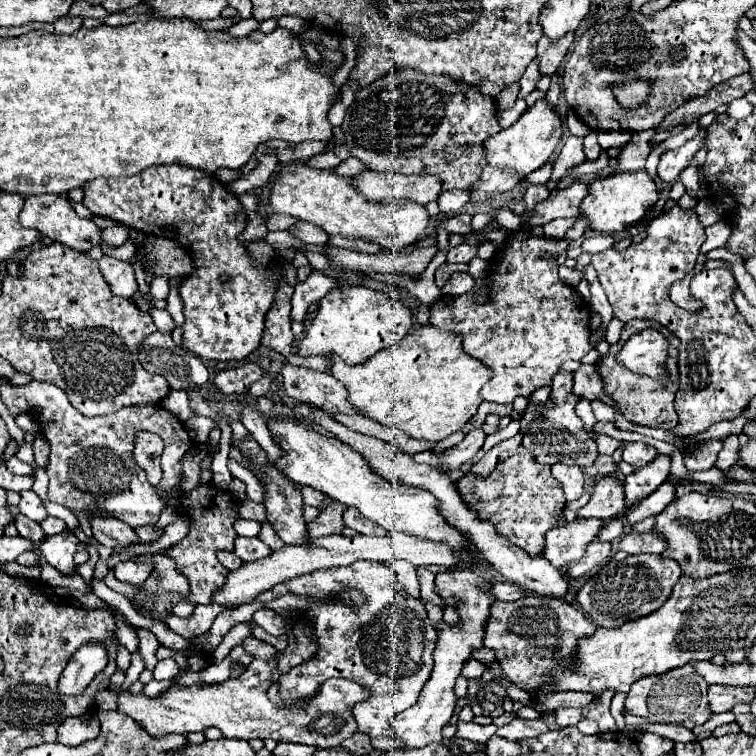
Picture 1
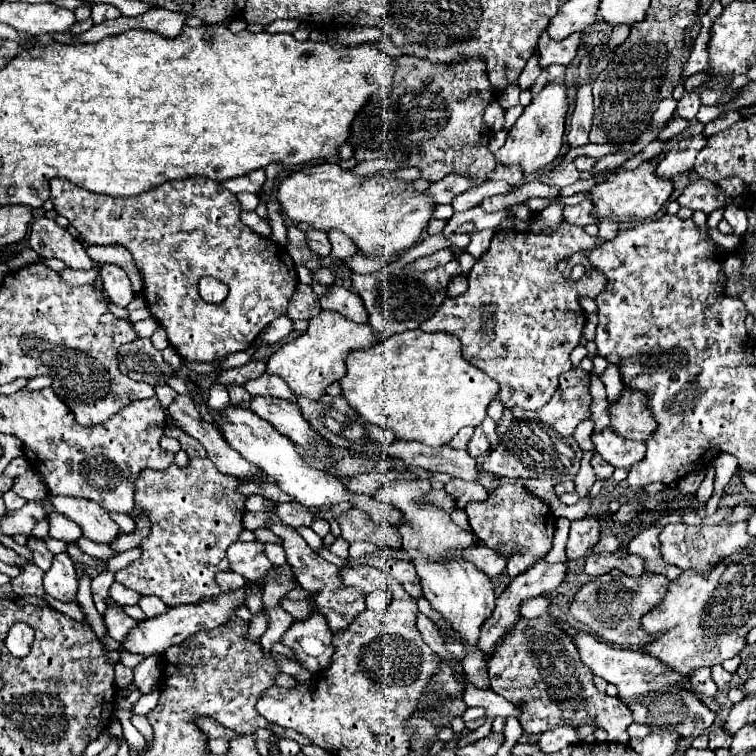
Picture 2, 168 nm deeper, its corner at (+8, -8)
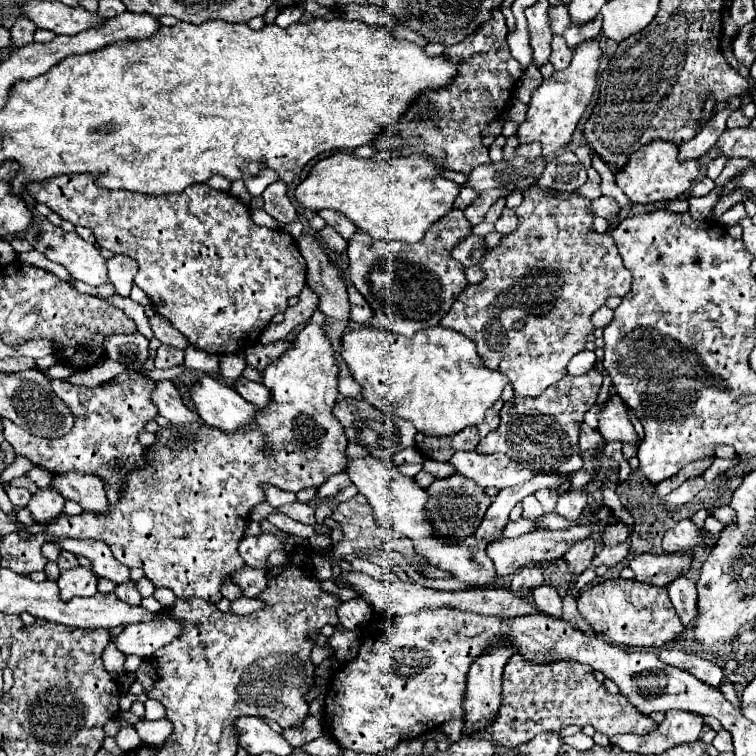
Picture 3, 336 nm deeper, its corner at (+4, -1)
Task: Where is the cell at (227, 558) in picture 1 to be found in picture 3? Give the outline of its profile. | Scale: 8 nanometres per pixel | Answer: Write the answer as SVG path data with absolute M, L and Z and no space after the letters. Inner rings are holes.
M226 576L224 582L222 582L222 596L226 596L232 602L232 600L236 600L236 598L242 596L242 588L238 584L234 584L230 576Z

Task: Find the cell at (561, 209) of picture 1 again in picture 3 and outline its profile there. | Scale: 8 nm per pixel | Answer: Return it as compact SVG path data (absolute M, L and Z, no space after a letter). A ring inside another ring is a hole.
M600 196L600 198L592 200L592 214L594 214L594 216L602 216L602 218L610 220L616 212L618 212L618 204L616 204L612 198Z

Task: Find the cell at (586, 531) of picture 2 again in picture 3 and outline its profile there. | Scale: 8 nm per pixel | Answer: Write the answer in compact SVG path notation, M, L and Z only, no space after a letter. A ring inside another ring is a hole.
M588 536L588 540L578 540L566 554L564 558L568 560L570 564L570 572L576 572L580 574L582 570L586 570L592 562L596 554L596 540L592 536Z

